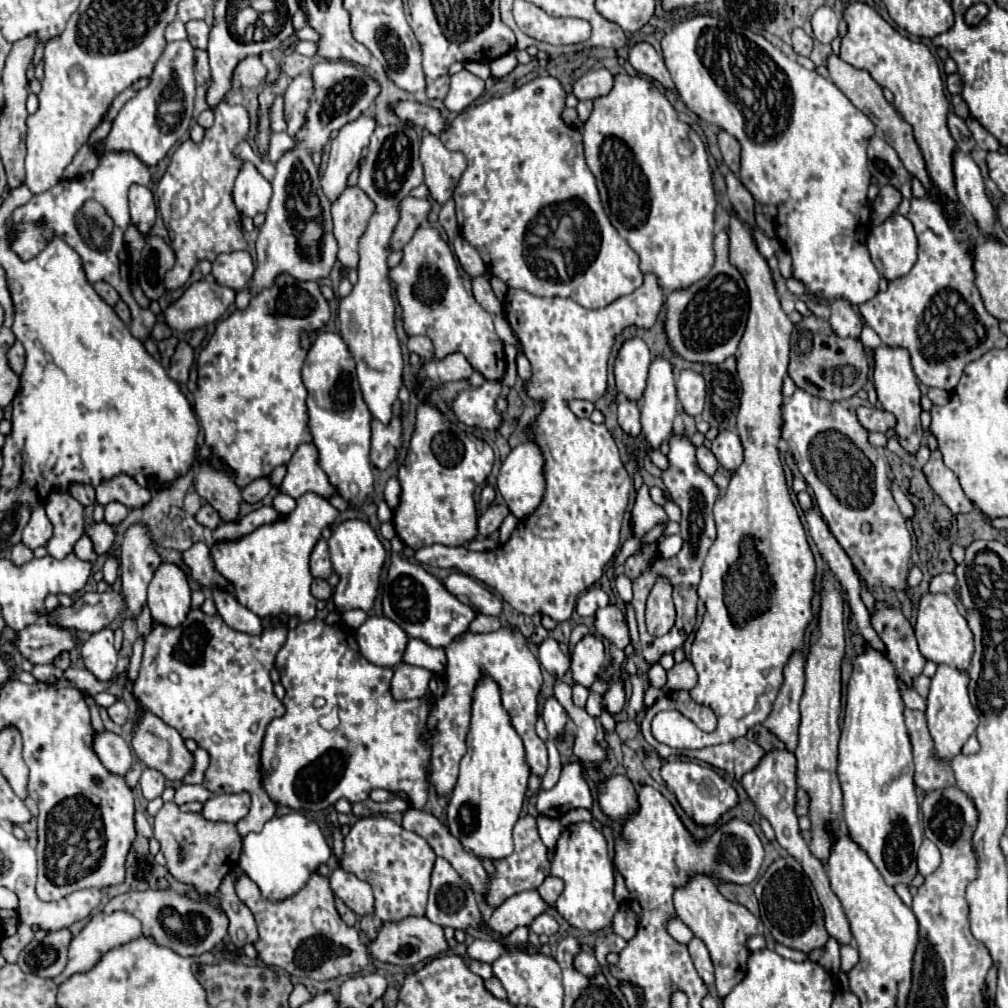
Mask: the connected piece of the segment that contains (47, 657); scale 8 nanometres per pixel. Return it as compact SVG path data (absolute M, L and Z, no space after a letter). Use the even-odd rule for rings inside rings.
M45 616L15 634L15 644L25 660L35 664L51 664L55 656L79 644L77 632L53 626Z

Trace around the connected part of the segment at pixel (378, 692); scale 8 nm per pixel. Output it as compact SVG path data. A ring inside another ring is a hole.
M317 618L303 622L287 632L287 640L277 654L275 668L279 670L281 684L287 692L283 698L285 714L271 720L263 736L261 748L263 788L275 804L287 806L291 810L315 812L333 806L339 798L345 798L349 802L361 802L369 798L371 790L385 788L393 792L405 792L415 810L424 808L429 790L427 772L431 760L431 750L427 748L427 744L423 744L425 722L431 710L431 702L427 698L395 702L389 694L393 670L375 666L365 660L351 630L327 626ZM319 696L327 700L327 706L339 708L339 726L331 732L319 726L321 710L317 708L326 704Z

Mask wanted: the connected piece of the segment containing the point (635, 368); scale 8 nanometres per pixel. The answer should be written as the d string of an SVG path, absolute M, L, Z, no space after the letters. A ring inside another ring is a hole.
M641 338L627 340L615 360L615 380L617 390L629 400L639 400L645 390L647 370L651 364L651 354Z

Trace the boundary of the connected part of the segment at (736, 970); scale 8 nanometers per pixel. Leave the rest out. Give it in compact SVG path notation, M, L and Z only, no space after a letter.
M693 876L689 884L675 890L673 900L679 918L707 946L715 966L715 990L723 1000L727 992L731 992L731 988L739 984L747 974L747 958L751 954L747 940L755 934L763 934L763 924L745 906L729 902L707 876Z

